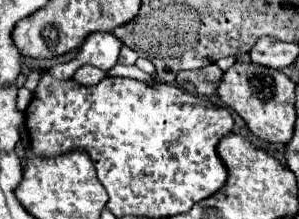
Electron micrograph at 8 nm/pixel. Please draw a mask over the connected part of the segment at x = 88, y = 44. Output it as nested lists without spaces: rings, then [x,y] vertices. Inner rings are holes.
[[[91,33],[89,39],[83,41],[77,57],[69,63],[61,63],[61,65],[55,65],[51,69],[51,73],[55,77],[61,77],[61,79],[69,79],[73,71],[77,71],[79,67],[83,65],[95,65],[99,69],[105,69],[109,71],[115,63],[117,63],[117,57],[119,57],[119,49],[121,49],[121,41],[113,35],[113,33]]]

